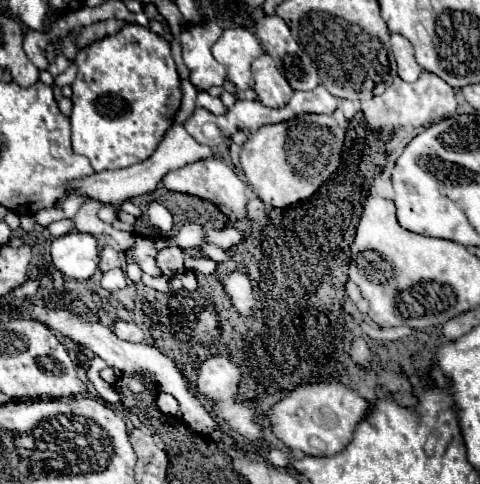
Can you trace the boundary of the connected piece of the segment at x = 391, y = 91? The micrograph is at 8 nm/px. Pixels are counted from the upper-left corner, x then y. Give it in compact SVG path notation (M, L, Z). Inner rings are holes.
M422 72L422 76L416 82L404 82L400 78L394 78L392 86L384 94L374 96L372 100L368 100L368 102L362 104L362 112L364 112L366 120L368 120L368 126L372 130L394 132L394 136L402 128L430 126L432 120L452 116L454 110L456 110L454 88L448 86L442 78L438 78L432 72Z

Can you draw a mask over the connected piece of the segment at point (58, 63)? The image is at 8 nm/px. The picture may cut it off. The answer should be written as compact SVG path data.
M58 52L58 54L56 54L56 58L54 58L54 62L50 64L48 72L50 72L50 74L56 78L58 74L62 74L62 72L68 68L68 64L70 64L70 62L68 62L68 60L66 60L66 58L64 58L64 56Z

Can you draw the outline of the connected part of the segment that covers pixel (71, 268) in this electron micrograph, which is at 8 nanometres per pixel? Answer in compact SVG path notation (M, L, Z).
M72 232L54 238L50 256L58 272L80 282L86 282L98 268L96 238L84 232Z

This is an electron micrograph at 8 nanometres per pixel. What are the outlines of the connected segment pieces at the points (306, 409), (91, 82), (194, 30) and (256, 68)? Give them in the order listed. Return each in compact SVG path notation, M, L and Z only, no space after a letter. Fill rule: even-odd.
M304 384L280 400L268 412L268 420L272 432L292 450L300 450L306 456L334 456L348 446L356 426L368 418L370 408L370 400L344 384Z
M126 24L120 32L78 50L76 66L78 74L72 82L70 114L74 152L86 156L94 172L128 168L148 160L148 156L156 150L156 144L160 144L164 132L174 124L174 116L180 110L180 78L170 54L170 44L144 26Z
M202 22L184 28L180 34L182 60L190 72L190 82L198 90L210 90L226 82L226 68L212 56L212 44L220 38L222 28L214 22Z
M262 54L252 62L252 78L256 82L254 92L258 94L264 106L282 108L284 104L288 104L292 88L286 78L278 72L274 60L268 54Z

